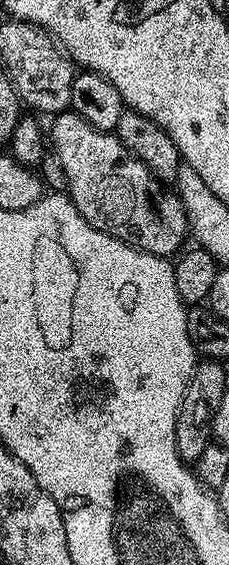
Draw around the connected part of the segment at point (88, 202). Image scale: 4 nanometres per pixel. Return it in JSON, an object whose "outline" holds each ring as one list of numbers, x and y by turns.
{"outline":[[73,111,59,113,53,121,54,126,48,129,48,141,60,157,66,176,65,192,76,211,92,227,120,239,125,245,173,258,188,241,185,209,177,194,120,143,117,133,100,131]]}

